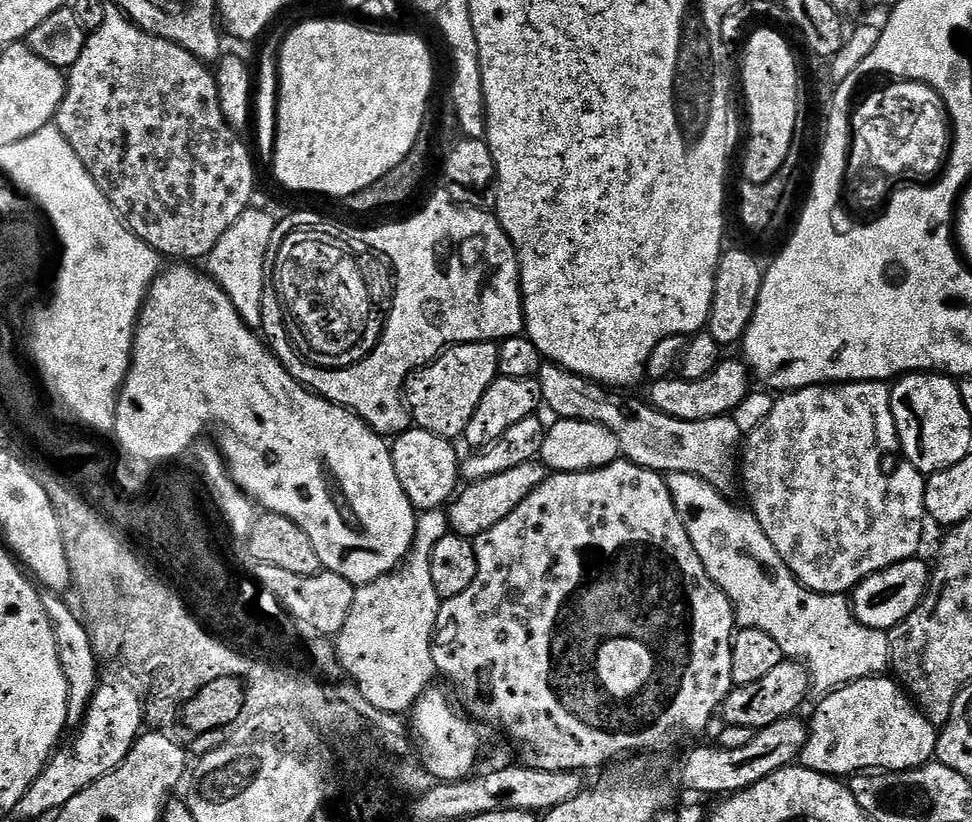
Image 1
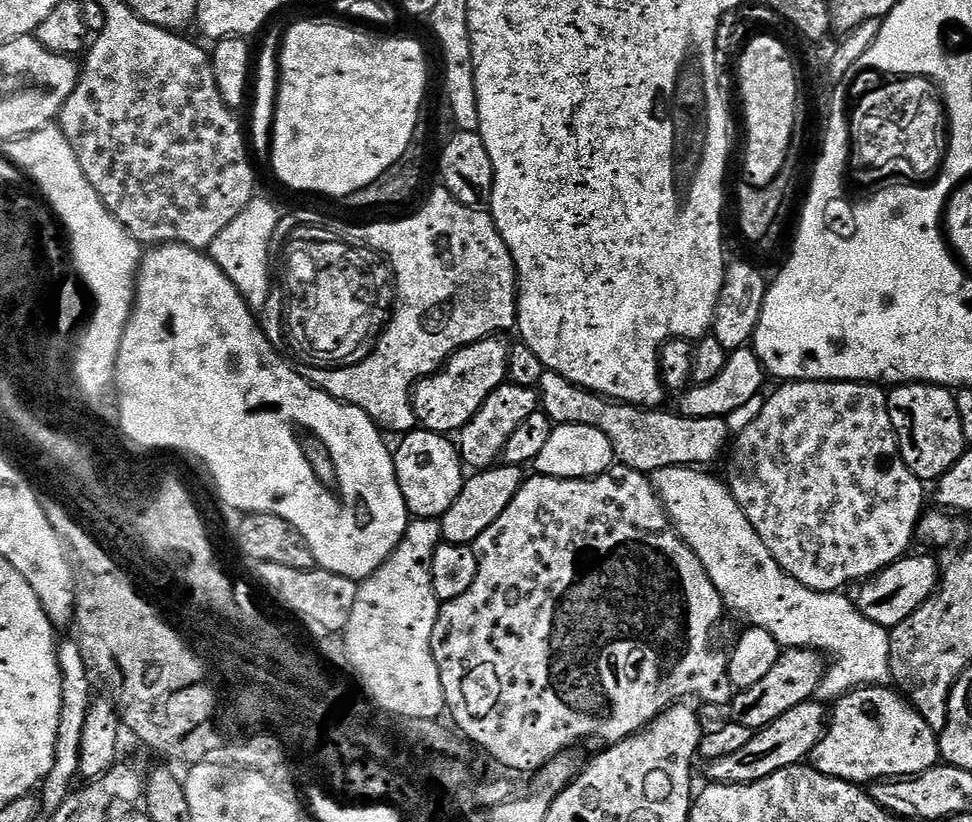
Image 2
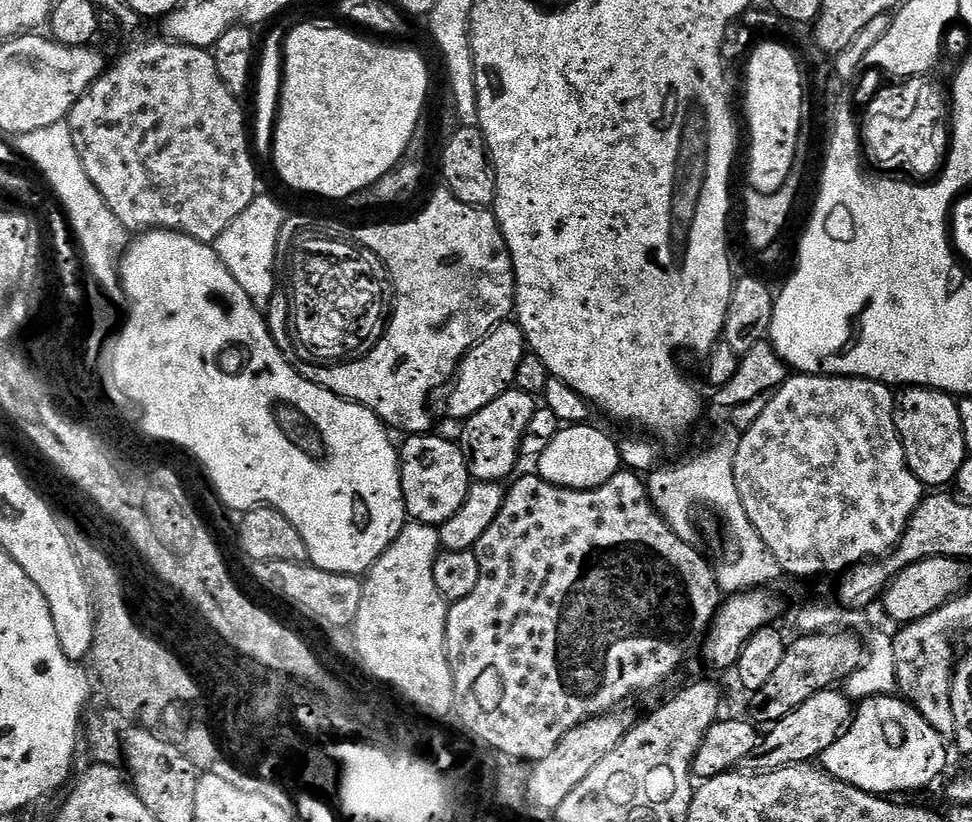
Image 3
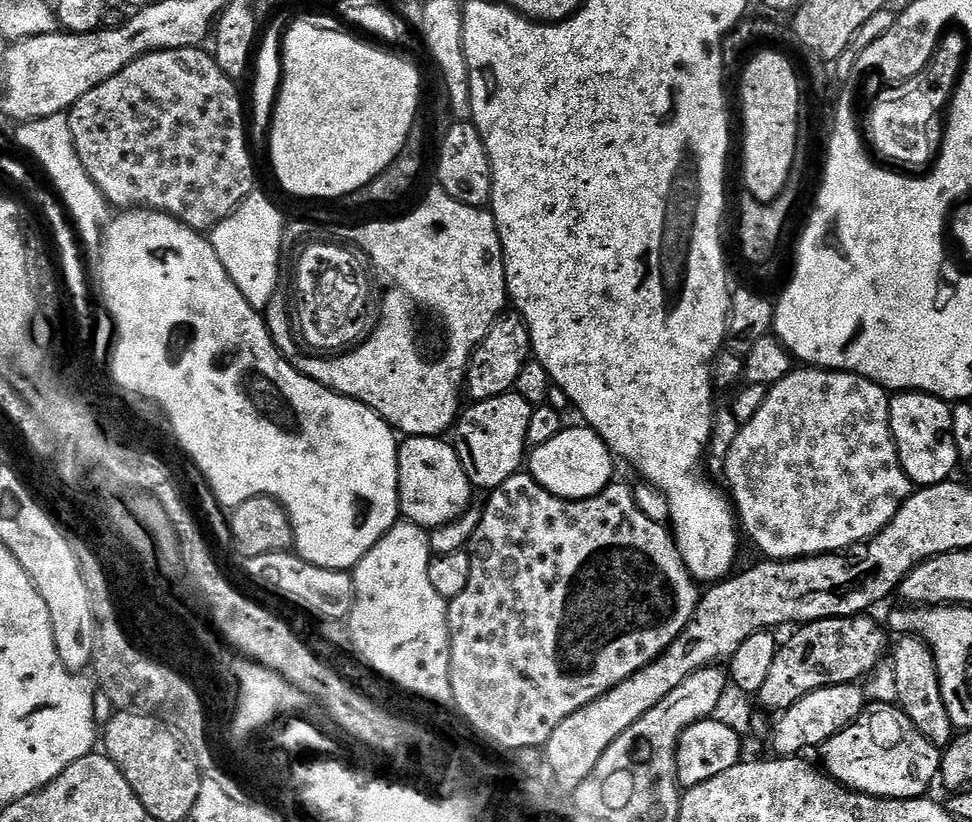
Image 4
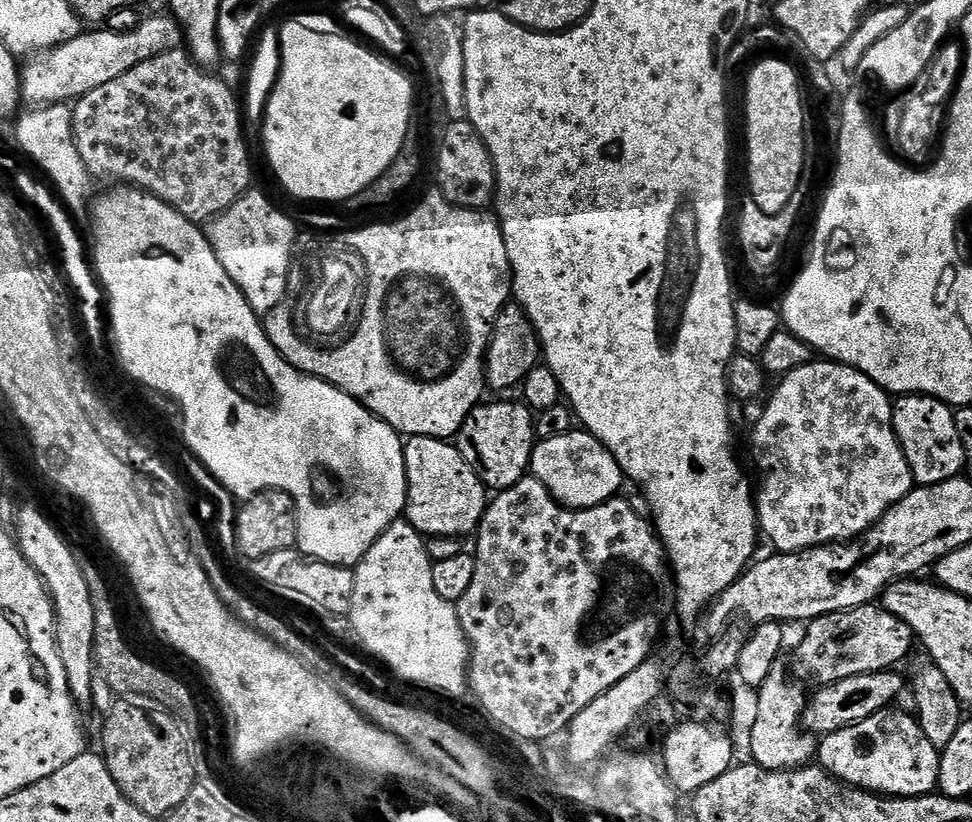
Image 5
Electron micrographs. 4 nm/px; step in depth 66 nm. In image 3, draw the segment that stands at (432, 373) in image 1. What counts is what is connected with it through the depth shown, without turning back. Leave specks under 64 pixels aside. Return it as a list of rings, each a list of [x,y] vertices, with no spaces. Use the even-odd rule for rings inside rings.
[[[501,322],[488,333],[487,336],[476,343],[469,352],[460,360],[456,367],[456,375],[450,381],[447,389],[448,397],[444,400],[444,408],[448,416],[457,422],[468,420],[482,406],[490,406],[498,394],[508,391],[516,383],[518,366],[526,354],[526,341],[524,331],[519,323]]]

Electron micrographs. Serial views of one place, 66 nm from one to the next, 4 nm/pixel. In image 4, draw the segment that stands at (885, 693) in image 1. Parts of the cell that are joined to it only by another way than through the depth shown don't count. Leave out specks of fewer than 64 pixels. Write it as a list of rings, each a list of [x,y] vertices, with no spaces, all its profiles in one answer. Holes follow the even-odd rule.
[[[880,702],[875,707],[876,712],[869,711],[858,717],[851,726],[834,734],[823,744],[823,771],[845,788],[863,792],[865,796],[878,796],[885,800],[919,800],[927,793],[924,791],[931,786],[932,779],[935,781],[940,775],[941,749],[931,744],[895,703]]]

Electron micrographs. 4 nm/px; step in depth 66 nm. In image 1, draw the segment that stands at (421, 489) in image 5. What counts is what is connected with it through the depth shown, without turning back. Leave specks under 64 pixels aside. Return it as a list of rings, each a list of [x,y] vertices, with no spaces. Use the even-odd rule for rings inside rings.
[[[412,426],[407,432],[400,433],[390,444],[394,474],[402,482],[406,498],[410,498],[412,507],[420,512],[429,512],[435,508],[443,509],[458,491],[461,483],[461,457],[456,456],[453,441],[430,434],[426,430]]]

